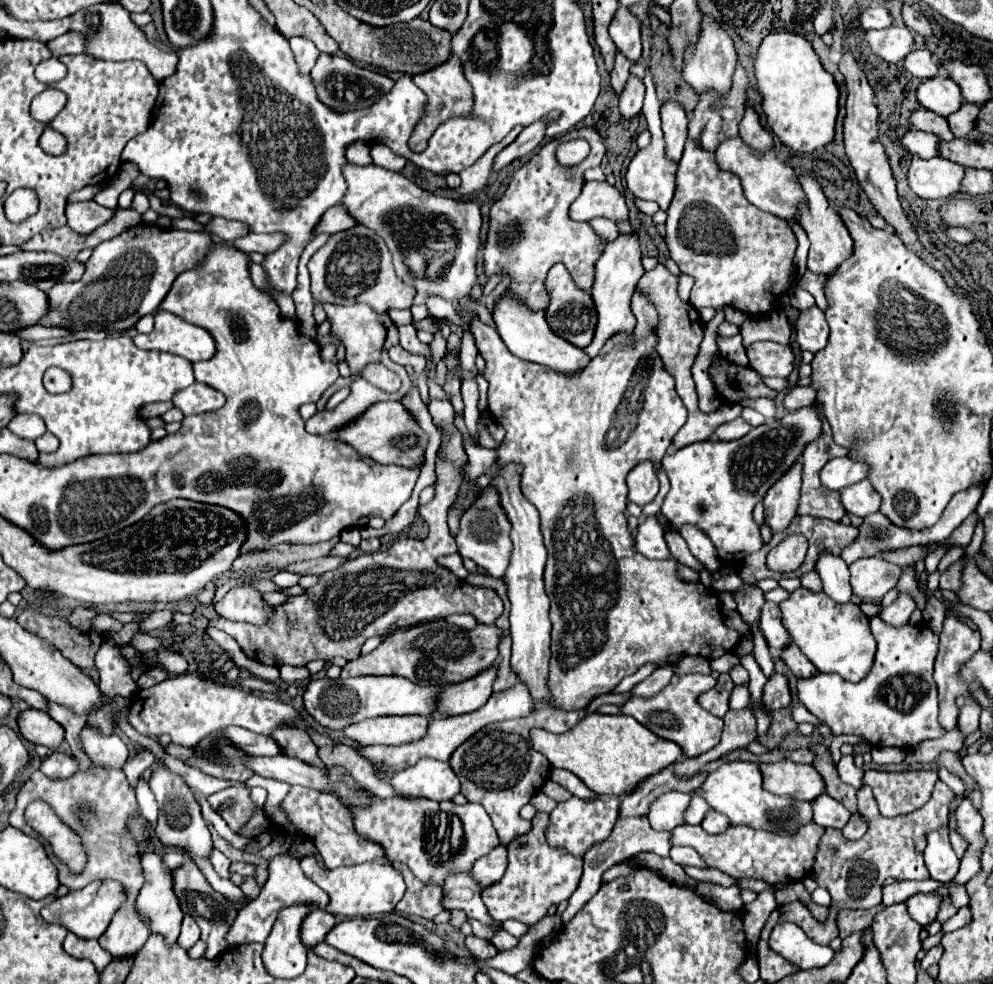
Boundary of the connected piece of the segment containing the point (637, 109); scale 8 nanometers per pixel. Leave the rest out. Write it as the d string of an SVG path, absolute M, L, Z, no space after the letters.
M635 75L629 77L629 83L623 91L623 95L619 97L619 111L625 119L633 119L641 113L643 107L643 95L645 95L645 85L641 79L637 79Z

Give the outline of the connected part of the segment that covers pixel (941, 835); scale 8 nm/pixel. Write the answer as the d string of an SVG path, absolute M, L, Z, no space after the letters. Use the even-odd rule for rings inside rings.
M933 831L927 835L927 849L925 849L925 865L931 873L931 879L939 883L951 881L959 871L959 857L953 853L949 843L949 831Z

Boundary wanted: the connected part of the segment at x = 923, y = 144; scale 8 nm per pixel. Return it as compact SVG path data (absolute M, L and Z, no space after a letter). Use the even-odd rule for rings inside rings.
M909 129L905 133L905 137L901 139L901 145L911 153L911 155L917 155L921 159L931 159L937 155L937 143L939 139L931 133L923 133L923 131L915 131L915 129Z

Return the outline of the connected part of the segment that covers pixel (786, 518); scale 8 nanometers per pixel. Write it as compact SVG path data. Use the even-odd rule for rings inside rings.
M797 461L765 495L765 523L771 527L771 533L781 533L783 529L789 527L789 521L797 515L797 501L799 501L799 491L801 491L801 461Z

